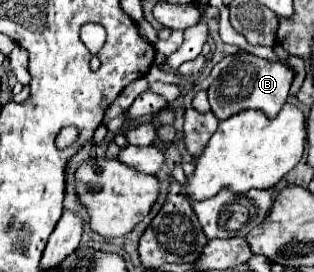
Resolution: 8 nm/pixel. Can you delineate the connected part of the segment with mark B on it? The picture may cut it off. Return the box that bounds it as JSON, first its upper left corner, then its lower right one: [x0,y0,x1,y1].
[208,54,294,120]

